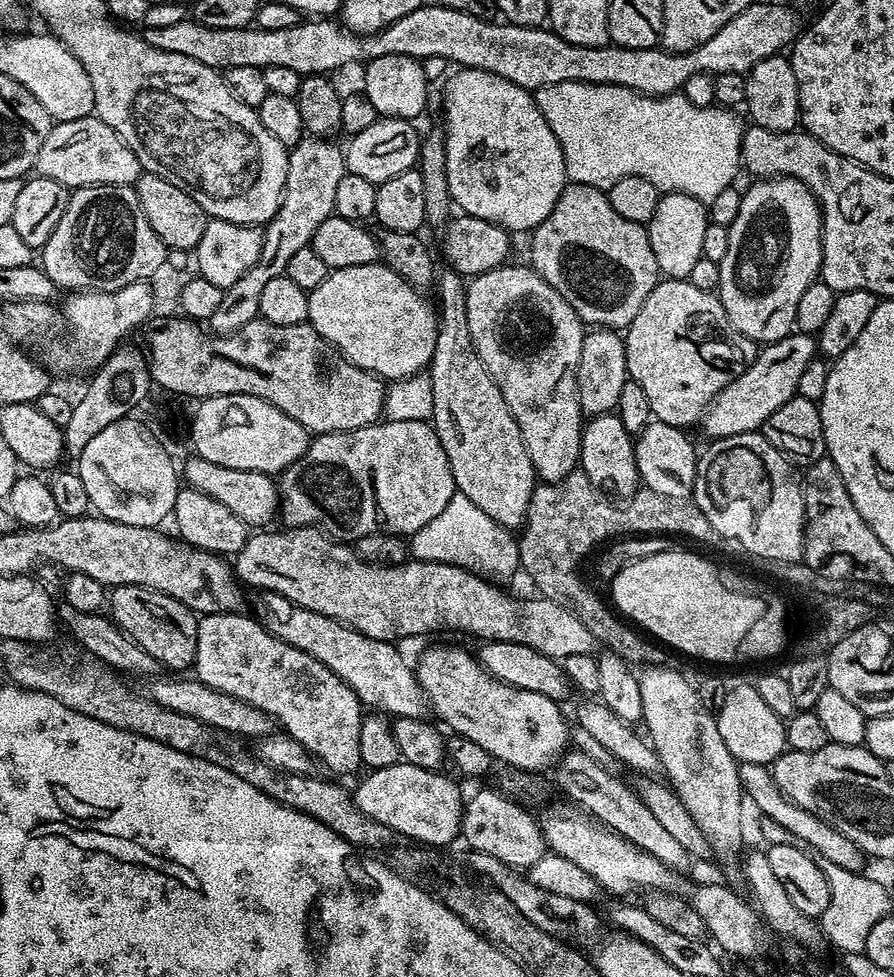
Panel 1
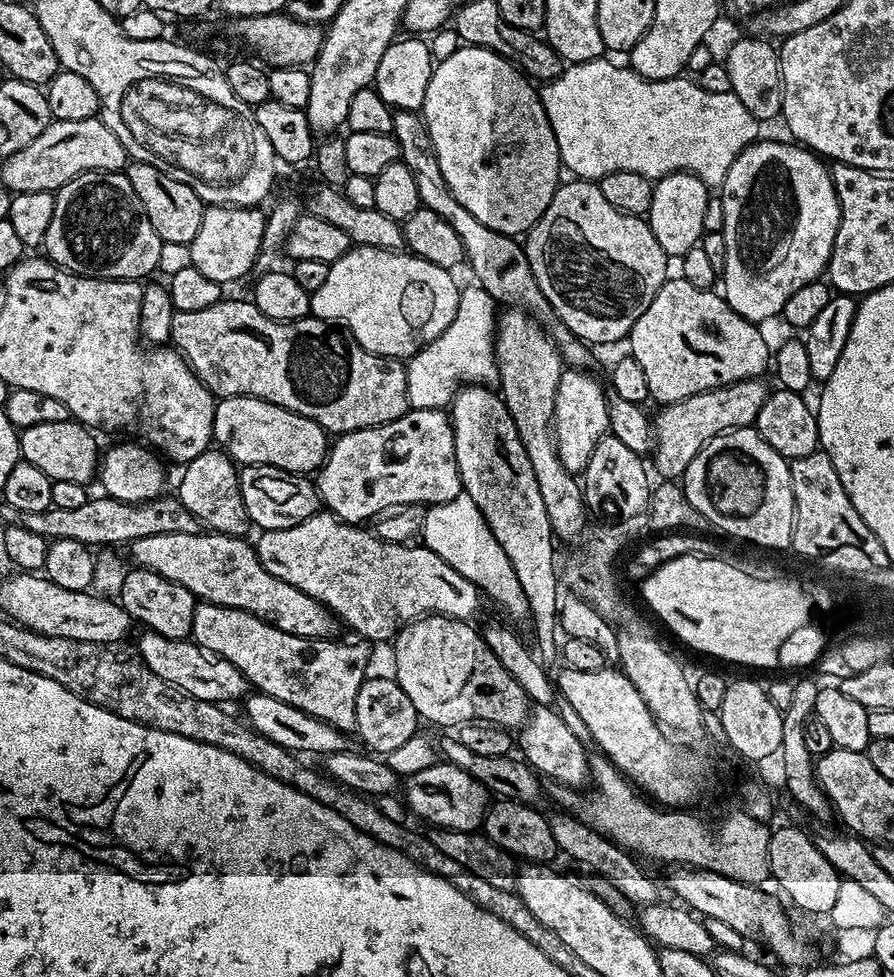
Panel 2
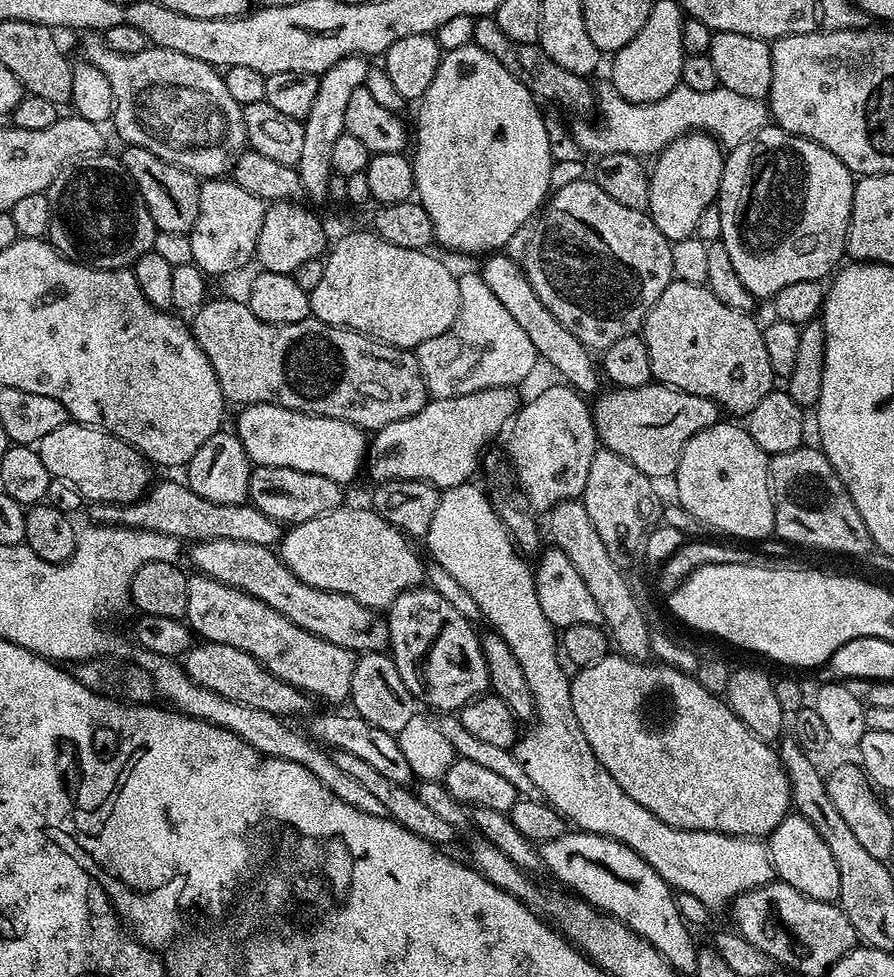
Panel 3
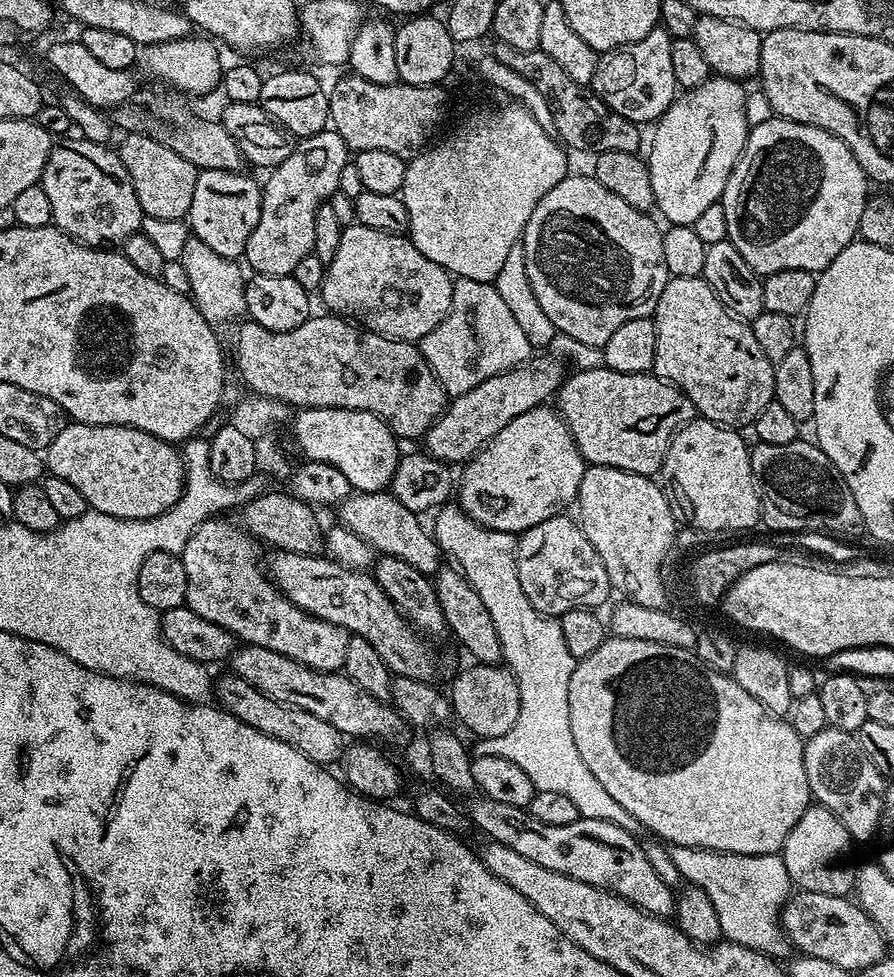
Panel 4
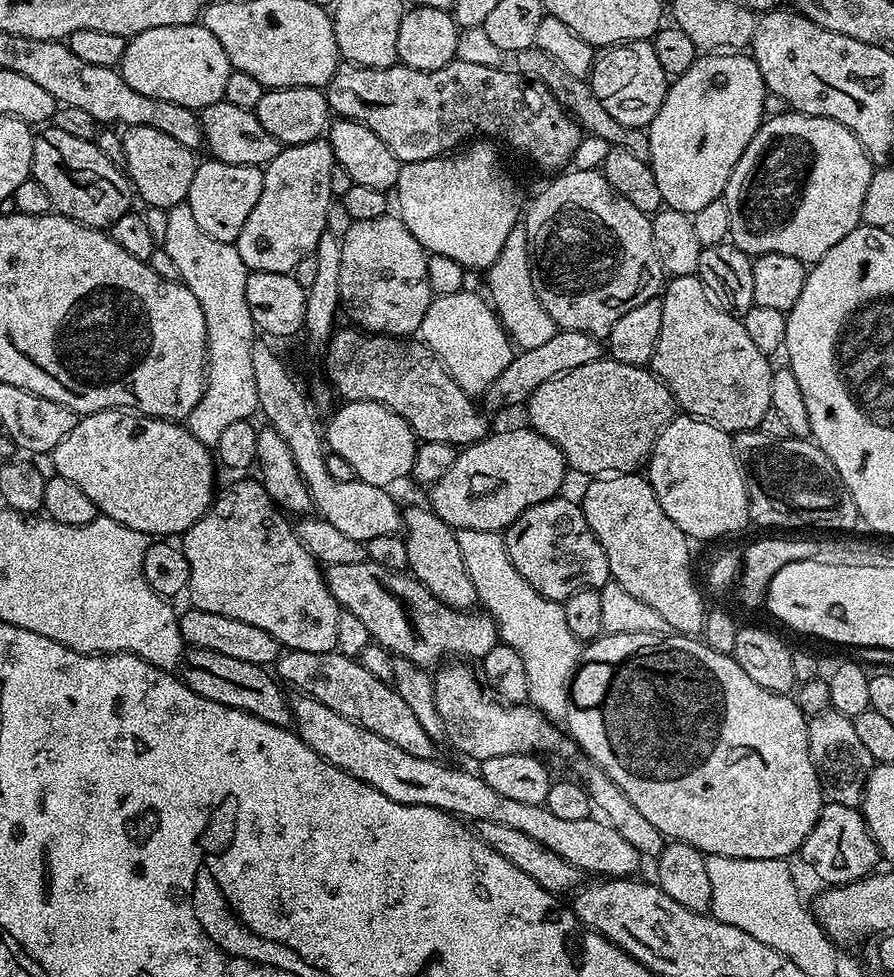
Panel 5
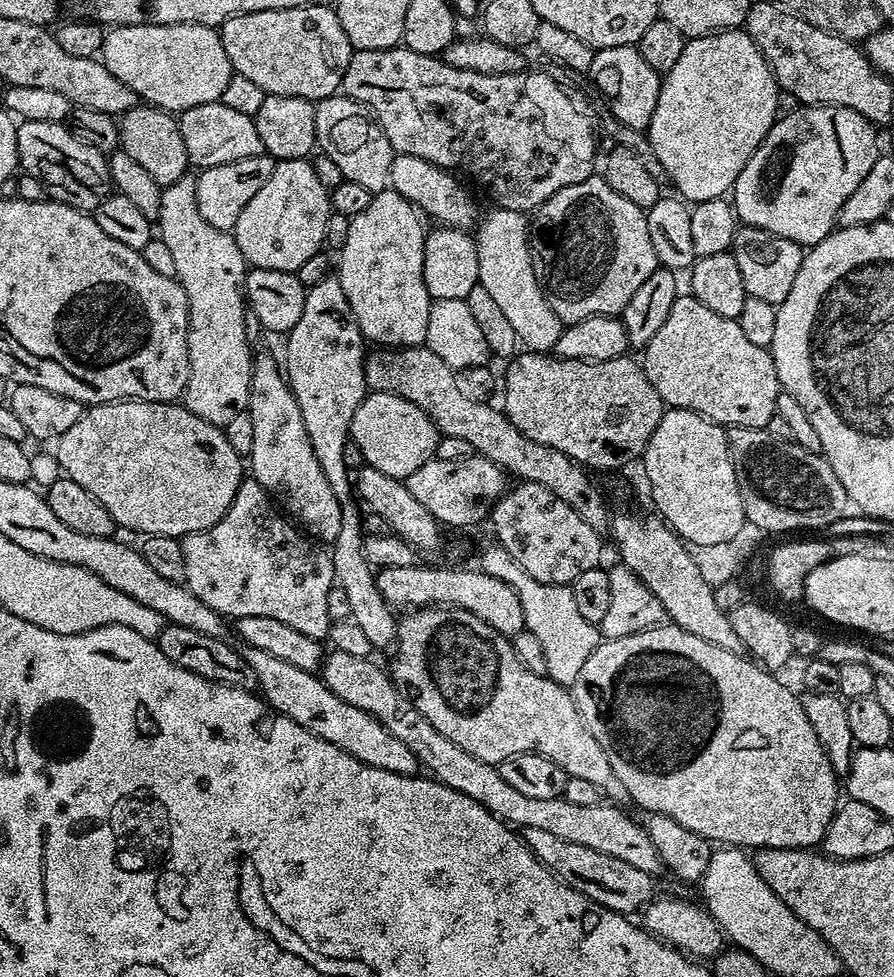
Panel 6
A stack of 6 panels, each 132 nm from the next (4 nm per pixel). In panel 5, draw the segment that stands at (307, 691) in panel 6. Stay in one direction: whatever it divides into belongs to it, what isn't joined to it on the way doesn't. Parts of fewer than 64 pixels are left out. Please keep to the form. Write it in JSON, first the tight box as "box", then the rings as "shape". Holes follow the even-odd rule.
{"box":[291,694,642,878],"shape":[[[296,694],[291,697],[294,731],[301,736],[326,762],[340,768],[346,774],[361,780],[363,784],[374,786],[386,798],[399,804],[421,804],[437,808],[443,812],[451,812],[457,818],[468,822],[498,822],[520,830],[534,838],[534,842],[542,842],[544,848],[560,854],[581,873],[597,872],[600,878],[628,878],[642,863],[642,857],[626,838],[618,835],[603,819],[589,818],[582,822],[569,822],[550,814],[543,804],[527,804],[513,802],[502,794],[494,794],[494,786],[486,786],[486,782],[475,771],[463,772],[460,768],[447,768],[439,759],[427,760],[414,758],[414,754],[406,754],[406,750],[398,750],[394,742],[386,742],[386,738],[378,738],[370,730],[350,722],[350,718],[342,718],[330,706],[322,706],[313,696]]]}

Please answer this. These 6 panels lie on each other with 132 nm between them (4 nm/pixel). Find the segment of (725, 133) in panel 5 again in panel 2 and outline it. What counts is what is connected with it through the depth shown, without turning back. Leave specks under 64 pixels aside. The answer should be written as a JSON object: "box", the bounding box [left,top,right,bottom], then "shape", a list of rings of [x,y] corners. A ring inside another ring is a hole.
{"box":[647,172,710,258],"shape":[[[672,172],[668,176],[655,181],[652,185],[654,198],[650,202],[647,214],[650,230],[654,230],[654,238],[658,238],[658,246],[670,258],[679,258],[686,250],[697,247],[705,235],[702,222],[706,215],[706,202],[710,199],[707,184],[689,172]]]}

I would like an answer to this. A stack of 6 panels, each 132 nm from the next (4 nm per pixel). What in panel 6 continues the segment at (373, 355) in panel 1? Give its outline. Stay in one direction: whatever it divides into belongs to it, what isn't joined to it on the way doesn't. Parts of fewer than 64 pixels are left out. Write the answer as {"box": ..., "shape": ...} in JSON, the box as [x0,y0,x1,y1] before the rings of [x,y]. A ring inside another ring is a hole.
{"box":[338,190,433,348],"shape":[[[385,190],[375,193],[370,202],[370,206],[366,206],[366,210],[362,210],[362,214],[354,214],[351,216],[348,221],[346,242],[338,249],[338,256],[340,256],[338,279],[342,286],[342,294],[346,294],[346,302],[350,302],[350,310],[358,322],[360,333],[364,335],[365,341],[372,343],[373,340],[373,345],[383,346],[385,348],[415,348],[423,345],[426,341],[426,322],[432,317],[430,314],[430,306],[432,305],[433,299],[428,296],[426,284],[423,281],[423,246],[426,228],[420,225],[420,220],[422,221],[421,213],[417,211],[410,201],[402,198],[402,194]]]}

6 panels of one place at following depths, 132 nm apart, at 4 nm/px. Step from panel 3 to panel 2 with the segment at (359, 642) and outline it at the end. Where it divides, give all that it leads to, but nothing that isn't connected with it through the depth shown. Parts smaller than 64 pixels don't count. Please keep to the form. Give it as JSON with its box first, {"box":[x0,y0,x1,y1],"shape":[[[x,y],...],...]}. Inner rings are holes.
{"box":[130,530,341,640],"shape":[[[211,530],[194,534],[150,534],[150,538],[135,540],[130,545],[130,552],[133,565],[148,568],[162,574],[162,578],[170,578],[170,582],[186,586],[197,601],[205,604],[246,610],[286,634],[307,640],[331,640],[339,633],[336,631],[341,631],[340,621],[327,606],[298,590],[298,586],[274,578],[270,570],[260,565],[255,547],[239,536],[222,536]]]}

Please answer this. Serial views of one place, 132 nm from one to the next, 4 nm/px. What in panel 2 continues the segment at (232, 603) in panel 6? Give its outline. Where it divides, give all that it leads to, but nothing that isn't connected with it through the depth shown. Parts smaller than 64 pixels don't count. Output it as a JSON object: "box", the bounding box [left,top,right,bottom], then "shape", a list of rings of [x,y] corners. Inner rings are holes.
{"box":[191,602,370,732],"shape":[[[203,602],[194,610],[191,639],[226,662],[234,662],[256,692],[265,692],[343,732],[355,729],[358,690],[370,672],[367,643],[343,644],[340,638],[307,640],[286,634],[246,610]]]}

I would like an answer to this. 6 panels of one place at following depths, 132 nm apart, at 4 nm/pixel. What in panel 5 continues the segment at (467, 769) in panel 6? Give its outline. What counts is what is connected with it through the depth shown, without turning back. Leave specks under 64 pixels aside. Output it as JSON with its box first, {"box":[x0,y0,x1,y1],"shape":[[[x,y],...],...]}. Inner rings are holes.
{"box":[274,650,437,759],"shape":[[[284,650],[281,651],[280,658],[274,665],[274,672],[289,689],[291,689],[290,687],[296,688],[292,690],[305,696],[313,696],[315,700],[322,702],[322,706],[330,706],[330,710],[342,714],[342,718],[350,718],[350,722],[378,734],[378,738],[386,738],[386,742],[394,742],[394,746],[398,746],[398,750],[406,750],[406,754],[414,754],[414,758],[437,759],[437,741],[432,740],[430,734],[426,734],[426,730],[422,730],[422,726],[418,726],[418,717],[411,712],[410,706],[406,706],[402,694],[398,694],[389,681],[374,678],[374,674],[370,674],[370,670],[366,670],[366,666],[362,666],[359,659],[343,656],[335,650],[330,652]]]}

